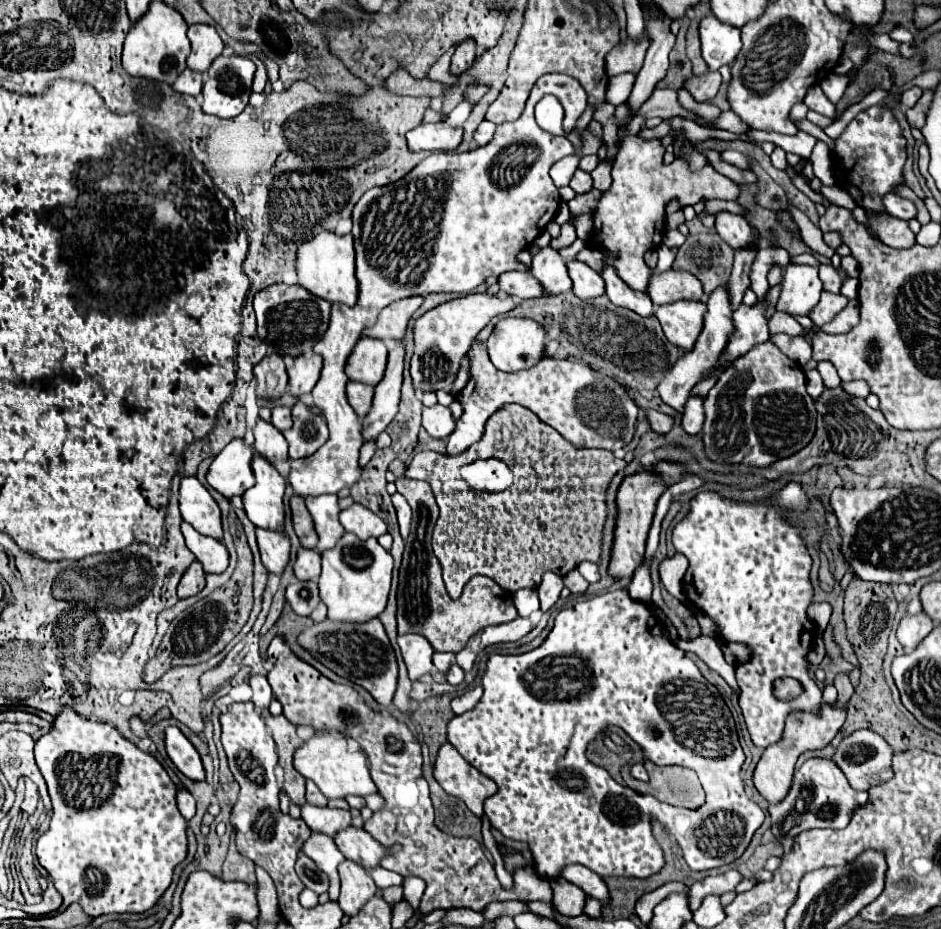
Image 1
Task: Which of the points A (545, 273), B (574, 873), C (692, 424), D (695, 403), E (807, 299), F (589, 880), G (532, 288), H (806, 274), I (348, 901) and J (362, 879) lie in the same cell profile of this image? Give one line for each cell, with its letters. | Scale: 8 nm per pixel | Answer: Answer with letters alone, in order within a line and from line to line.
A
B F
C D
E H
G
I J

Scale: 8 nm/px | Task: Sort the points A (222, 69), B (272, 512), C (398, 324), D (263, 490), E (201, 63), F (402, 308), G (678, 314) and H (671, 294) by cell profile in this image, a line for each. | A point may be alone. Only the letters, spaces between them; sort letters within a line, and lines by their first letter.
A
B D
C F
E
G
H

